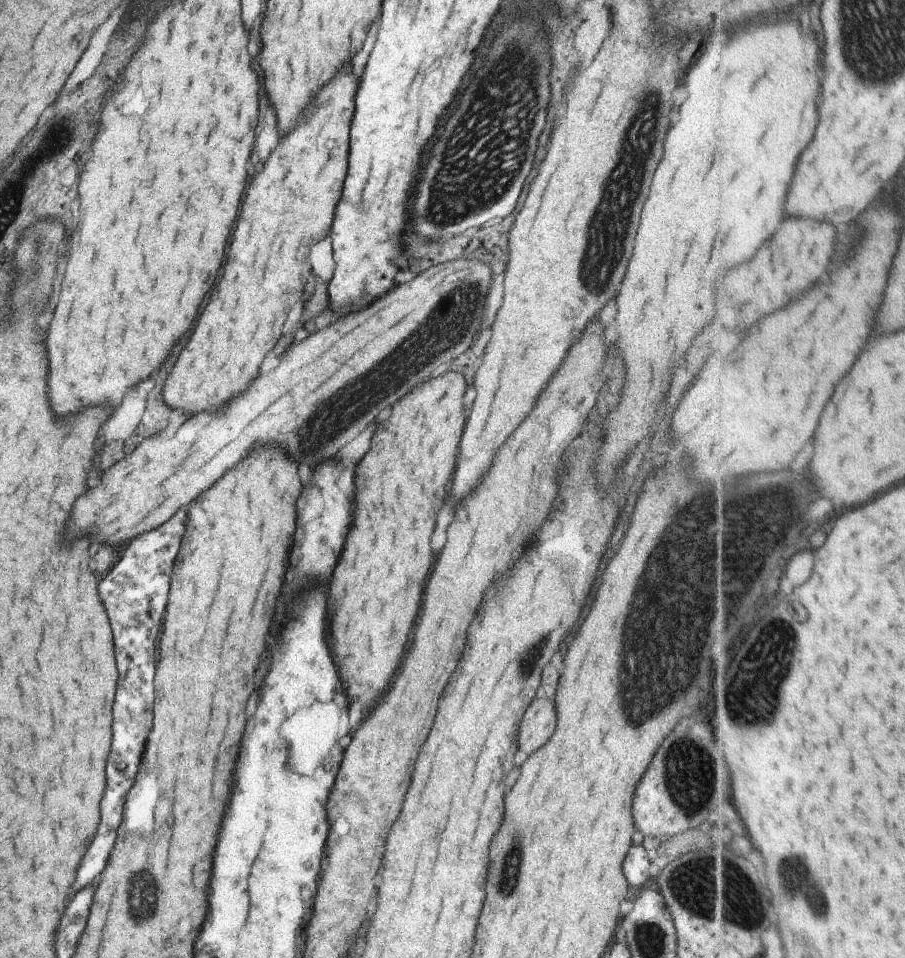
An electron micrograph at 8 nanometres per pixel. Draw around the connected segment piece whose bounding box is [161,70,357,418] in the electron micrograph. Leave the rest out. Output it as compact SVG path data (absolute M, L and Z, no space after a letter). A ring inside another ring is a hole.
M349 70L337 72L335 78L319 92L315 102L301 114L299 124L277 142L275 150L263 166L263 178L259 172L249 182L247 196L241 202L241 212L235 220L235 230L225 252L227 260L223 264L223 276L219 284L211 290L211 300L207 300L195 322L193 340L189 336L163 384L161 394L165 404L171 409L183 412L187 418L197 412L215 412L225 406L227 400L235 398L239 392L245 392L247 384L255 378L263 356L279 340L289 310L299 304L305 282L311 276L311 266L307 262L309 248L325 236L325 230L329 228L333 218L333 208L341 194L349 150L347 130L353 114L355 90L357 80L353 78L353 74Z

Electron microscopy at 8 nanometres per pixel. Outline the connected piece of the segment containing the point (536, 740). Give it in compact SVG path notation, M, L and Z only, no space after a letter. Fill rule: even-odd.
M535 698L519 724L519 734L517 734L517 746L521 752L531 754L533 750L541 748L547 738L551 736L555 726L555 708L553 702L547 698Z

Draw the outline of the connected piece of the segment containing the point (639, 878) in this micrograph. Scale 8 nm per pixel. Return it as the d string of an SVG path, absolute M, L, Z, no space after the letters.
M630 845L627 856L623 858L623 876L627 878L629 886L640 890L653 882L654 869L647 859L647 853L641 845Z

